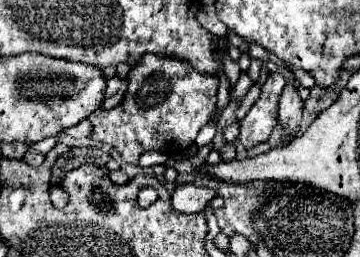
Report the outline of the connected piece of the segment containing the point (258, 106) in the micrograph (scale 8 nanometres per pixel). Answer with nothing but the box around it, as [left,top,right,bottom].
[238,72,286,150]

